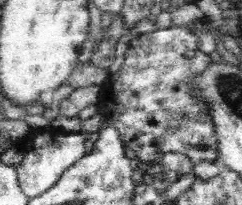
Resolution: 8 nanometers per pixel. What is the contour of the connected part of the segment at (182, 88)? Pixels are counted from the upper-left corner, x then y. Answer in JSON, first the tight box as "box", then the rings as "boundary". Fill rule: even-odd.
{"box":[99,25,218,165],"boundary":[[[170,25],[168,28],[155,28],[152,32],[147,32],[141,35],[137,35],[129,42],[129,47],[125,52],[125,60],[121,64],[120,68],[113,75],[108,76],[106,83],[102,83],[101,95],[99,98],[99,105],[102,106],[104,112],[108,115],[109,122],[112,126],[116,127],[120,139],[123,140],[124,146],[130,147],[136,156],[140,159],[142,163],[153,163],[156,160],[162,161],[162,156],[168,152],[176,152],[182,154],[194,163],[198,165],[203,161],[208,161],[210,163],[215,163],[218,159],[218,149],[217,149],[217,138],[213,132],[213,126],[211,124],[211,118],[209,118],[209,110],[207,110],[207,104],[203,104],[201,100],[197,100],[191,92],[189,92],[189,84],[187,82],[197,73],[204,70],[206,66],[212,63],[210,55],[204,53],[202,50],[198,49],[198,36],[193,31],[188,28],[182,28],[176,25]]]}

